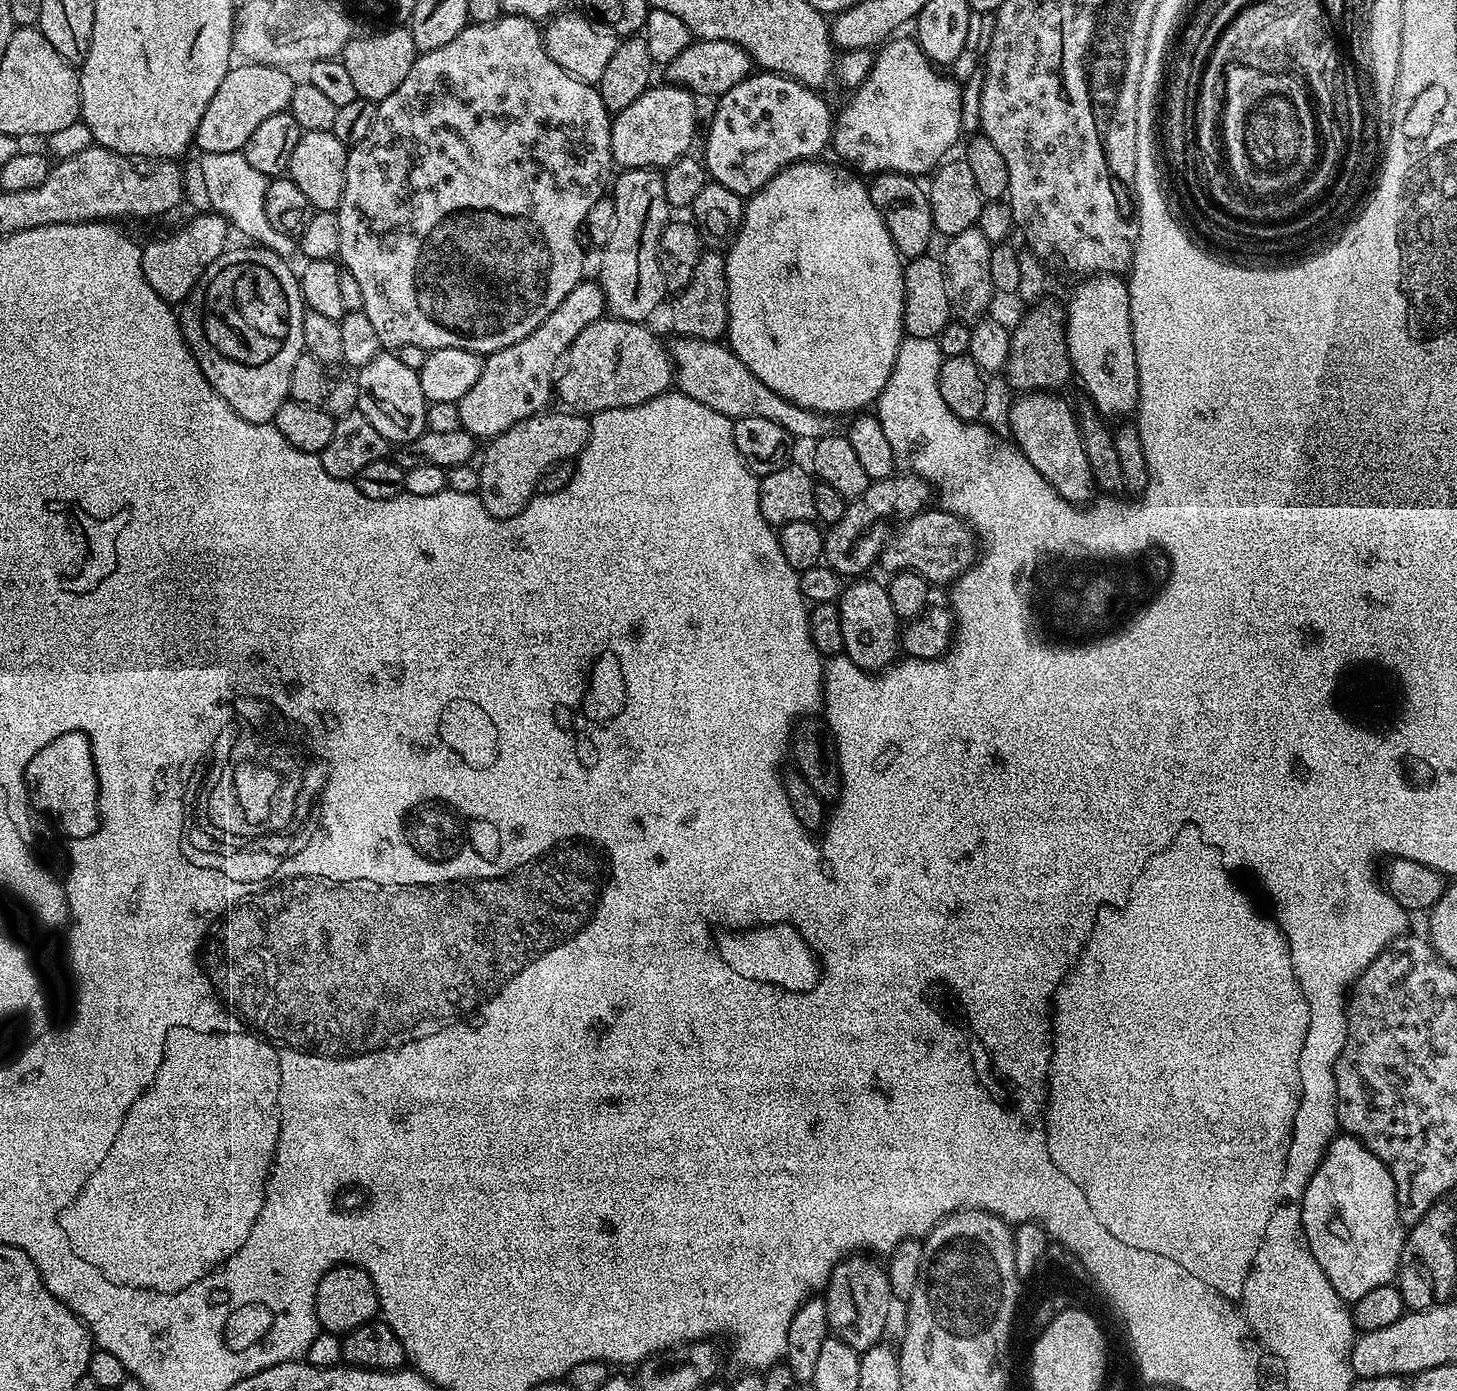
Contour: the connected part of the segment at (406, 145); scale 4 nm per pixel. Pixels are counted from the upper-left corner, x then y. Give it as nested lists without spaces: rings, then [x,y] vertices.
[[[504,14],[501,15],[499,20],[489,24],[469,23],[468,27],[462,30],[462,34],[458,34],[458,38],[453,38],[452,41],[446,42],[446,46],[438,46],[438,50],[419,53],[414,66],[410,66],[410,74],[406,74],[406,79],[398,85],[398,90],[394,90],[394,94],[390,94],[385,100],[377,103],[376,113],[374,114],[374,126],[370,126],[370,131],[366,134],[366,138],[362,138],[362,142],[353,144],[348,148],[344,193],[342,194],[342,202],[336,212],[338,242],[340,243],[339,263],[350,274],[354,274],[354,278],[358,281],[358,286],[362,290],[362,302],[364,303],[362,310],[366,314],[366,318],[370,318],[374,330],[378,333],[381,345],[387,346],[392,350],[399,348],[401,344],[409,344],[410,346],[422,346],[426,350],[434,348],[461,348],[462,350],[487,354],[502,350],[506,346],[526,338],[526,334],[534,331],[555,310],[558,302],[562,302],[562,298],[566,298],[566,294],[570,294],[570,290],[574,290],[574,286],[581,283],[582,277],[585,275],[585,273],[583,274],[584,252],[580,249],[580,240],[576,235],[579,232],[581,235],[584,228],[584,219],[590,214],[590,206],[594,206],[594,202],[598,202],[601,196],[605,195],[606,184],[604,188],[604,175],[610,170],[613,171],[614,168],[612,151],[610,150],[611,129],[612,116],[608,111],[608,107],[602,102],[602,94],[599,87],[595,84],[588,84],[585,80],[580,80],[576,76],[570,75],[566,70],[562,70],[562,66],[558,66],[558,62],[554,62],[554,58],[550,58],[537,21],[527,20],[525,16]]]

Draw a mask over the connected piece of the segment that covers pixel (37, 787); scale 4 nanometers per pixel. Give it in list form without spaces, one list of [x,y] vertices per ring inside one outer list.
[[[81,732],[62,734],[54,738],[51,747],[56,751],[56,781],[40,784],[36,776],[28,780],[27,799],[40,812],[48,812],[55,831],[68,833],[69,841],[79,841],[82,834],[90,834],[100,820],[98,789],[96,787],[96,767],[92,761],[92,747]]]

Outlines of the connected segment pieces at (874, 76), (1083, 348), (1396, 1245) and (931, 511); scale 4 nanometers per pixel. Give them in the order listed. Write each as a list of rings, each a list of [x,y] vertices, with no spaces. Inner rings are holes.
[[[900,38],[889,39],[875,53],[870,74],[851,93],[852,101],[841,112],[839,109],[832,126],[830,148],[841,156],[839,159],[845,165],[851,166],[857,173],[901,172],[920,178],[923,177],[923,172],[931,173],[949,155],[947,152],[955,146],[956,139],[962,136],[961,85],[955,84],[950,77],[943,76],[944,72],[938,70],[937,65],[928,59],[915,39],[896,39]]]
[[[1102,272],[1098,276],[1081,279],[1080,284],[1066,300],[1068,321],[1066,322],[1066,342],[1075,379],[1084,383],[1088,391],[1087,399],[1099,415],[1105,418],[1135,413],[1138,402],[1138,362],[1134,354],[1132,319],[1130,318],[1130,294],[1128,281],[1123,275]]]
[[[1337,1135],[1326,1150],[1324,1160],[1310,1178],[1302,1198],[1302,1226],[1314,1262],[1322,1266],[1322,1274],[1330,1278],[1330,1286],[1338,1290],[1344,1301],[1358,1301],[1374,1287],[1393,1283],[1396,1267],[1400,1265],[1406,1225],[1400,1221],[1396,1187],[1390,1170],[1358,1136]]]
[[[939,506],[929,507],[917,516],[911,516],[903,521],[888,537],[884,549],[880,552],[879,567],[884,567],[888,574],[898,572],[917,572],[922,578],[926,578],[929,585],[951,585],[964,572],[968,571],[978,559],[978,537],[959,516],[952,512],[945,512]]]

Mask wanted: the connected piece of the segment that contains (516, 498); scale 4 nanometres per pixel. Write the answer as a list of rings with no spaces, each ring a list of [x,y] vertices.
[[[545,410],[539,416],[531,416],[506,430],[502,434],[491,437],[487,441],[488,449],[483,452],[478,460],[480,469],[480,491],[478,493],[482,506],[486,506],[488,515],[494,518],[514,518],[524,507],[529,504],[532,497],[537,495],[540,479],[558,462],[563,460],[575,461],[588,444],[588,430],[590,420],[587,415],[577,414],[571,410],[552,412]]]

